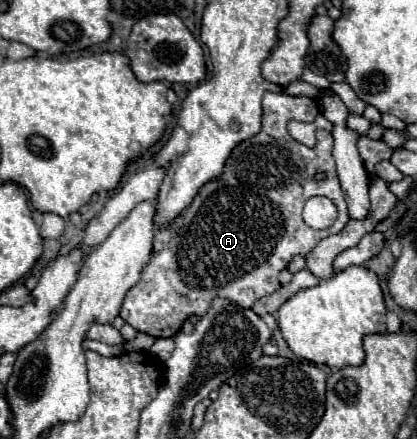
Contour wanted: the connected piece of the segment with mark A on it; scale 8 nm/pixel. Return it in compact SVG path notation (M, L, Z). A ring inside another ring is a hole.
M265 92L261 132L241 142L231 152L225 164L225 172L219 178L207 182L195 196L193 204L167 228L167 242L163 244L163 250L161 232L155 234L155 248L151 252L151 260L141 270L141 280L127 292L123 300L119 316L127 324L131 324L137 332L145 332L153 338L173 338L189 316L203 316L215 296L223 296L243 308L251 308L259 298L273 294L281 286L279 272L287 268L293 256L309 254L321 238L337 234L345 227L350 217L331 154L333 136L327 130L317 130L317 144L315 148L308 148L293 140L287 132L289 120L315 122L319 112L319 100L315 98L289 96L283 92ZM317 172L323 172L325 178L315 180ZM311 196L327 196L333 200L338 211L335 230L333 226L327 230L313 230L303 222L301 210Z

